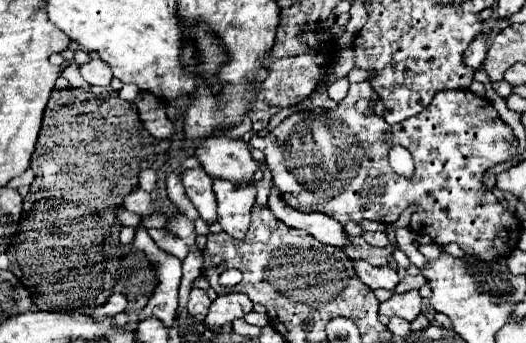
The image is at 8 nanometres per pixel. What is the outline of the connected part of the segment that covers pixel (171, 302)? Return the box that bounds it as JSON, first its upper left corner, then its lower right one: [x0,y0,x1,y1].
[133,227,181,327]

